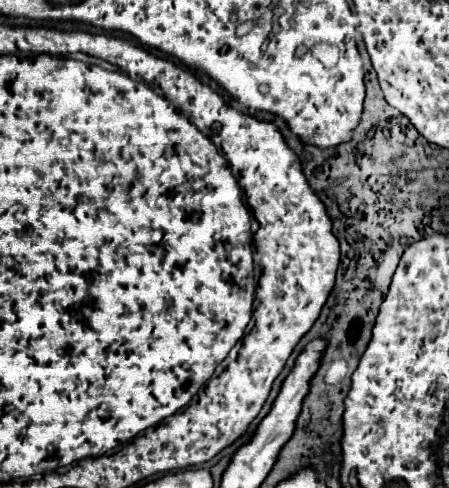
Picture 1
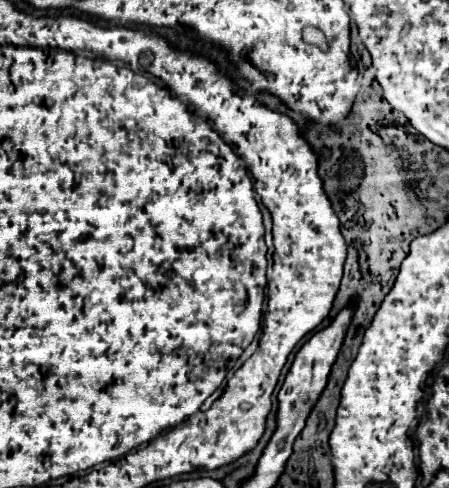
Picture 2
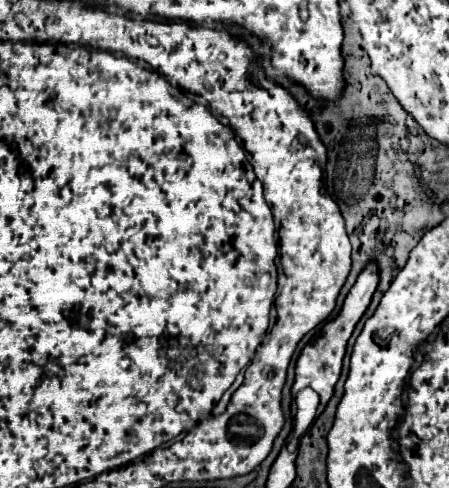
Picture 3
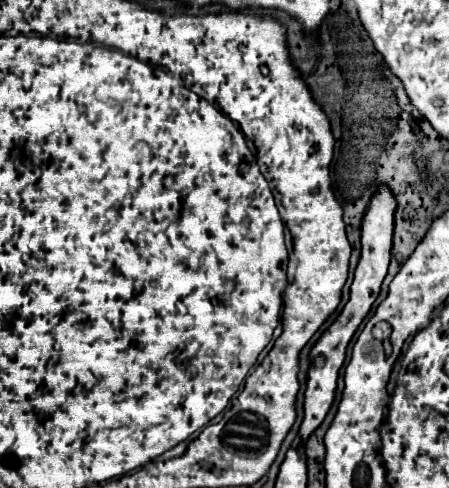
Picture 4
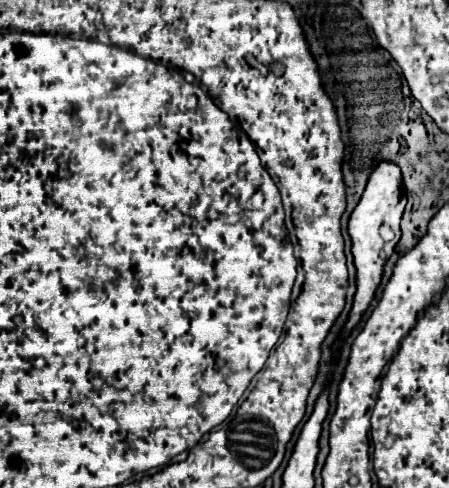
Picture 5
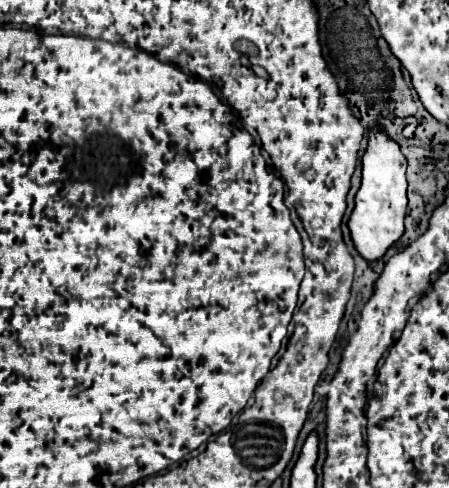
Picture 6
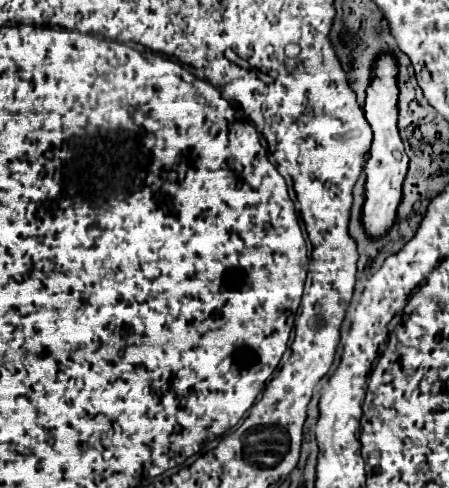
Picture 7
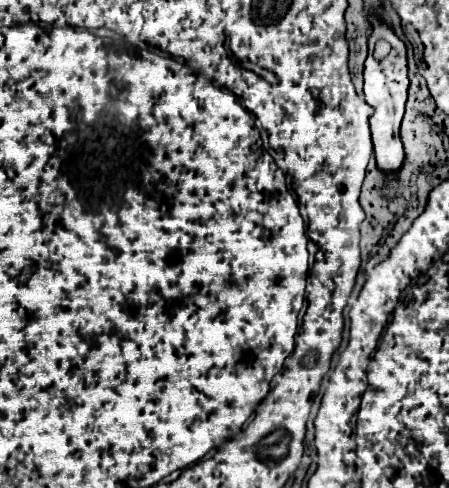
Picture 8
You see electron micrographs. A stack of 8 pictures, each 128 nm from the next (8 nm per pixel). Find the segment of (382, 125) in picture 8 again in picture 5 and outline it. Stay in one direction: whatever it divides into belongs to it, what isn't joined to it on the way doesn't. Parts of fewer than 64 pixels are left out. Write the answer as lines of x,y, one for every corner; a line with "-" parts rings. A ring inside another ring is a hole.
380,162
374,172
370,174
368,178
368,184
366,184
366,190
358,202
358,206
354,208
352,216
350,216
350,222
348,222
348,232
350,232
350,238
352,238
352,254
354,254
354,264
356,264
356,270
358,270
358,290
356,290
356,296
354,296
354,306
352,306
352,312
350,312
350,318
344,326
344,334
348,334
358,322
360,322
360,316
362,312
368,308
368,304
372,302
374,298
374,292
380,284
380,278
382,278
382,270
384,270
384,264
388,260
388,256
394,252
394,246
401,237
401,220
406,206
406,194
404,194
404,188
402,188
402,172
400,172
400,166
394,164
394,162
-
384,224
390,224
392,230
394,230
394,240
386,242
382,236
380,236
380,228

